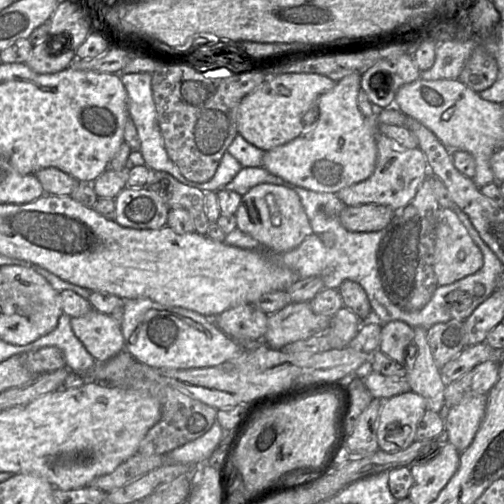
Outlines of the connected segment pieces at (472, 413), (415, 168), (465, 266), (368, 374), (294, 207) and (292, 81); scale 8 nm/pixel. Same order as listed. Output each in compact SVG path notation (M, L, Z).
M444 394L444 427L447 432L448 442L451 443L459 452L463 452L472 443L480 424L483 420L487 403L487 395L478 394L472 395L463 399L460 403L445 409L445 394Z
M378 126L375 130L375 141L377 146L377 161L373 174L369 178L345 187L335 194L346 206L380 204L388 206L394 211L400 211L415 197L420 185L430 174L425 155L418 147L414 149L402 149L398 147L392 139L378 132Z
M440 207L438 212L433 265L439 286L452 284L472 275L483 266L483 255L480 248L471 238L457 214L450 208Z
M370 360L366 363L366 366L362 366L355 372L355 376L362 378L373 398L388 399L411 391L405 378L393 378L372 371Z
M258 184L242 196L235 214L237 228L274 253L288 252L312 234L312 228L298 194L285 186Z
M284 73L266 75L264 82L250 94L245 96L237 110L238 134L263 151L269 151L277 146L284 145L299 137L307 129L303 125L303 116L315 105L317 99L334 88L336 82L316 73Z

